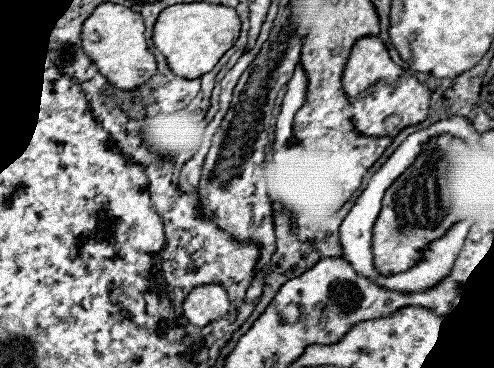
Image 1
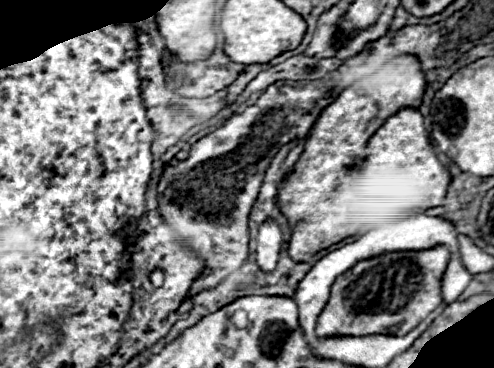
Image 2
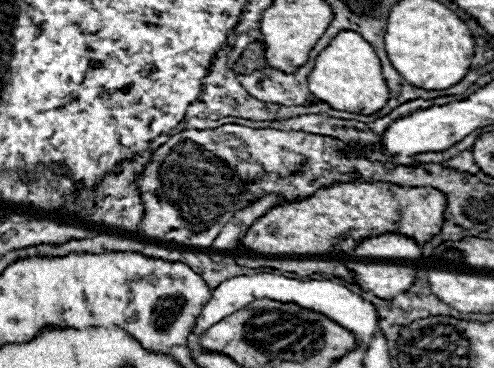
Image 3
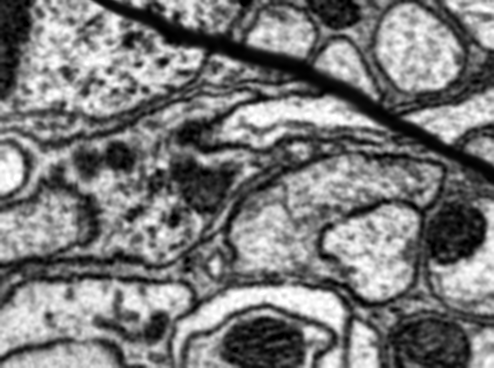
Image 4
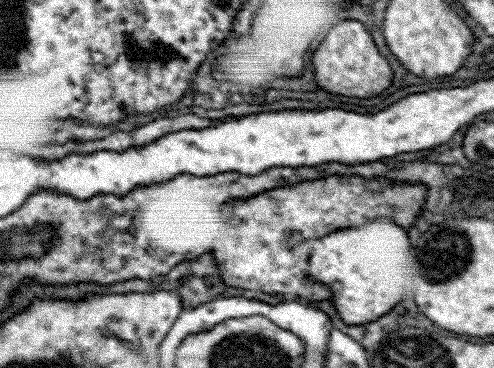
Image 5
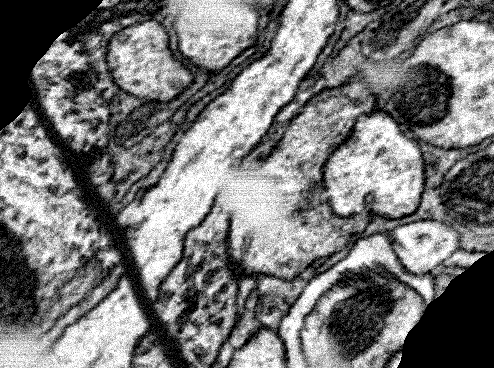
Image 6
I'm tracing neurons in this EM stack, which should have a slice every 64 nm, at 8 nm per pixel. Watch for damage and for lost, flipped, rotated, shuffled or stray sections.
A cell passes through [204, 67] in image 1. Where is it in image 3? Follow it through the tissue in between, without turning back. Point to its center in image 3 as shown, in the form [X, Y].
[347, 76]

